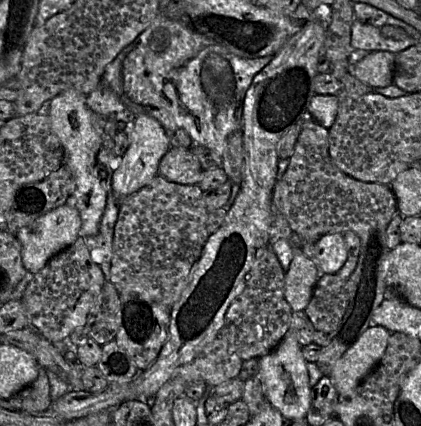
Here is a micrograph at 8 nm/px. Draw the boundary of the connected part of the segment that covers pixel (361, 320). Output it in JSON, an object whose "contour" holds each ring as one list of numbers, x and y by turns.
{"contour":[[308,111,308,113,303,121,302,130,299,134,297,142,295,144,293,153,289,158,288,167,285,171,285,173,283,174,283,176,280,177,279,179,277,179,273,193,272,193,271,200,272,200,272,206,276,210,278,210,287,219,292,231,299,236,299,238,302,242,301,249,303,249,303,251,306,254,308,254,310,257,311,257,311,246,314,245,314,243,321,236,323,236,327,233,333,233,333,232,343,233,346,231,353,231,359,236,360,241,361,241,357,265,356,265,354,271,352,272,352,274,350,275,350,277,346,281,346,290,347,290,347,294,348,294,347,309,345,311,343,318,341,319,340,323,338,324,338,326,331,333,328,334,327,344,325,346,321,347,318,359,315,362,318,365,318,367,321,369,321,371,324,373,324,375,327,376,329,374,329,372,331,371,331,369,333,368,333,366,335,365,335,363,342,357,342,355,369,328,370,320,372,318,372,315,373,315,375,309,381,304,381,302,385,298,393,297,393,296,390,296,390,292,392,290,390,288,387,288,387,285,385,282,384,271,383,271,383,261,384,261,388,251,390,251,390,249,387,247,387,244,386,244,386,229,387,229,387,226,388,226,389,222,391,221,392,217,396,213,398,213,396,199,395,199,395,196,390,188,390,185,385,185,385,184,381,184,381,183,373,183,373,182,363,182,363,181,357,180,357,179,345,174,344,172,342,172,338,168,334,164,334,162,332,161,330,154,329,154,329,131,328,131,328,129,323,127,322,125,320,125,318,122,316,122,311,117,311,115,309,114,309,111]]}

